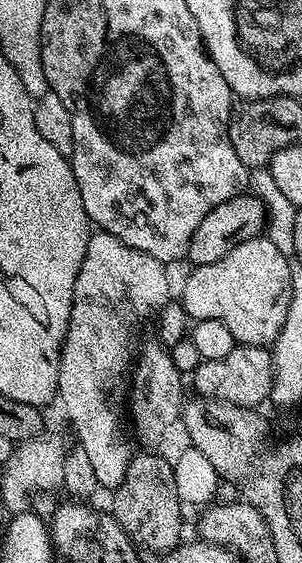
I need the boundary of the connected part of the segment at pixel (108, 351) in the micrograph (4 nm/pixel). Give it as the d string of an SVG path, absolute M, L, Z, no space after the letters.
M98 231L90 236L86 259L80 265L80 273L76 277L70 328L67 329L66 341L62 344L62 360L58 370L58 395L74 426L74 439L88 453L89 464L102 489L119 487L130 464L132 448L122 436L124 404L128 399L128 372L132 367L130 350L134 347L134 330L138 323L144 322L153 311L153 315L161 312L171 302L170 279L166 276L166 271L167 268L156 257L120 241L106 231Z

